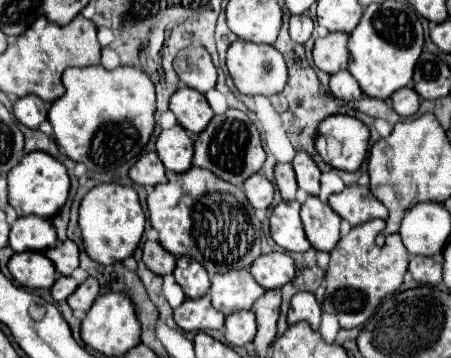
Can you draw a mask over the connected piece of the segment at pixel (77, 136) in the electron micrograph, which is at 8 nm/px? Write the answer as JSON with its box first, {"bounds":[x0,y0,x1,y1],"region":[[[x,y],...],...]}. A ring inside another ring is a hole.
{"bounds":[49,64,155,172],"region":[[[101,64],[87,68],[67,68],[63,72],[65,94],[55,100],[49,108],[49,122],[55,130],[55,140],[65,148],[73,162],[83,162],[93,172],[111,172],[117,166],[135,160],[147,146],[155,128],[155,86],[151,78],[131,66],[119,66],[113,72],[105,70]]]}

